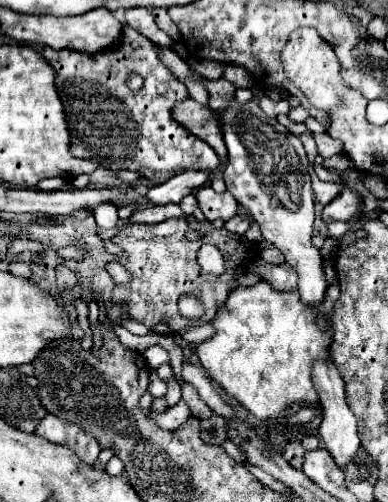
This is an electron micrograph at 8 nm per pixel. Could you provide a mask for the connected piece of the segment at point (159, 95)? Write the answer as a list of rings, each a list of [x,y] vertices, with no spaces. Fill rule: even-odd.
[[[123,25],[123,35],[119,43],[95,55],[85,55],[71,49],[55,51],[51,47],[45,47],[41,55],[57,71],[57,87],[65,105],[65,115],[71,133],[71,153],[75,157],[95,159],[105,169],[131,169],[147,179],[153,179],[155,183],[163,183],[167,177],[189,169],[215,171],[221,165],[217,153],[205,141],[199,141],[197,137],[187,133],[179,123],[173,121],[171,107],[187,97],[187,87],[181,81],[177,81],[173,73],[161,63],[159,47],[147,41],[147,37],[143,37],[129,25]],[[133,73],[143,77],[143,87],[137,91],[131,91],[127,87],[127,81]]]

